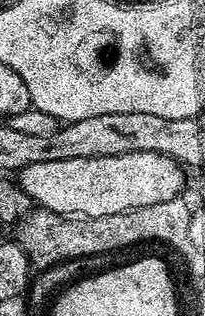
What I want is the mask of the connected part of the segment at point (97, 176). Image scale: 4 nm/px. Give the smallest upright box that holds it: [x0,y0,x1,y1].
[17,151,184,217]

